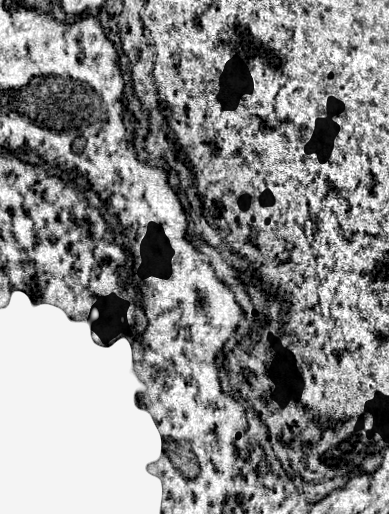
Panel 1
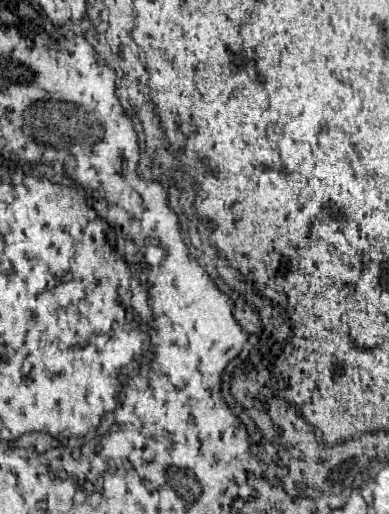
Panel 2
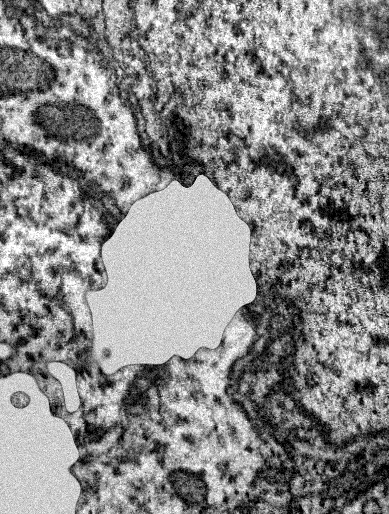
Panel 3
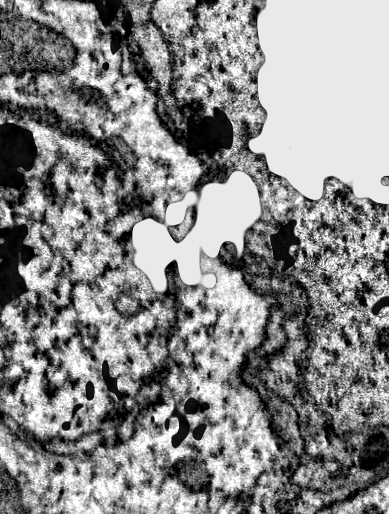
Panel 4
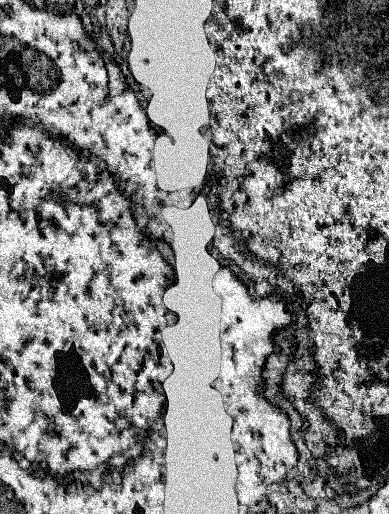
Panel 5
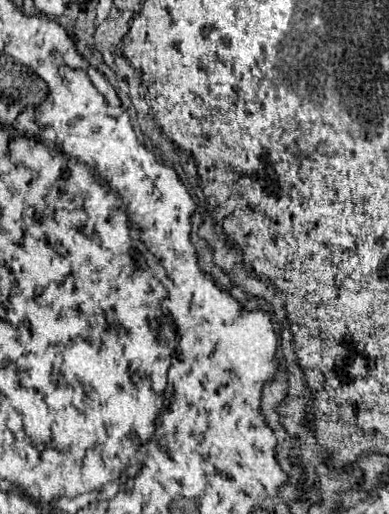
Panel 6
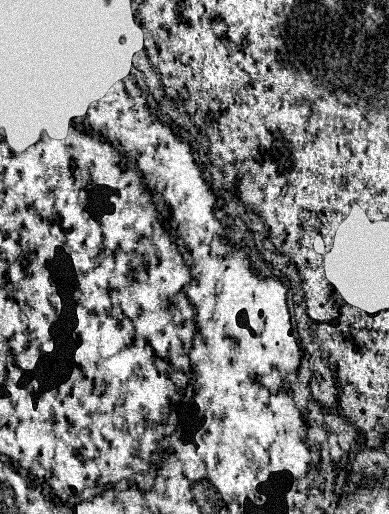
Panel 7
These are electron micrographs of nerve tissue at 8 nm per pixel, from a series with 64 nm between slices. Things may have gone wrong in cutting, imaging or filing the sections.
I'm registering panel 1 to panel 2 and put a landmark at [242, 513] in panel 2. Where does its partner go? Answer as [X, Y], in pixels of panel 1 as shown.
[244, 493]

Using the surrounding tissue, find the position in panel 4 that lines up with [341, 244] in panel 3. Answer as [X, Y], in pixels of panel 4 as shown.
[349, 236]

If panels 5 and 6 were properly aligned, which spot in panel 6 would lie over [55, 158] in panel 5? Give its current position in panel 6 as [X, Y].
[42, 175]

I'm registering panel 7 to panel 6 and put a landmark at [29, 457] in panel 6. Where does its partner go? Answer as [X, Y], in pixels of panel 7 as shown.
[47, 440]

